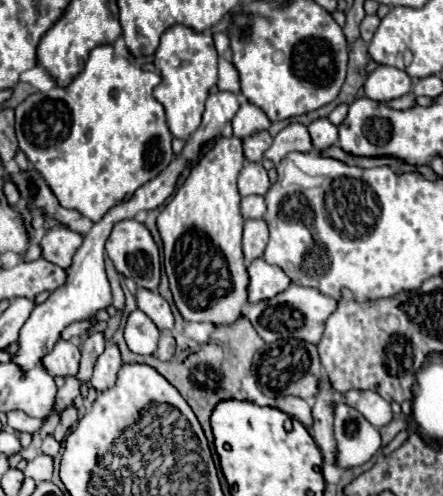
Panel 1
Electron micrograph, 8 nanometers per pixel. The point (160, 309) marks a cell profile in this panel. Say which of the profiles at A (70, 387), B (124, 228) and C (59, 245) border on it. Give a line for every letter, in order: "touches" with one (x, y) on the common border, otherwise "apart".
A: apart
B: touches (145, 288)
C: apart

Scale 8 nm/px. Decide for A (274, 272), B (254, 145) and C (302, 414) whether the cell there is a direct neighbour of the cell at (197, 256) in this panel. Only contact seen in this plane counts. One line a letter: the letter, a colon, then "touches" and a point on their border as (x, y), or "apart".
A: touches (248, 282)
B: touches (242, 151)
C: apart

